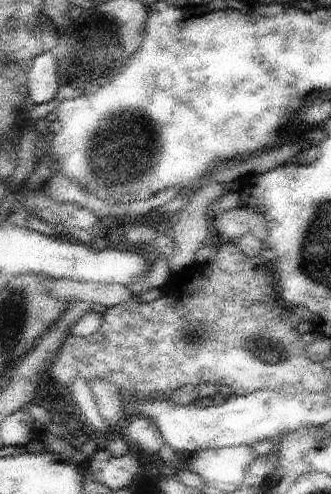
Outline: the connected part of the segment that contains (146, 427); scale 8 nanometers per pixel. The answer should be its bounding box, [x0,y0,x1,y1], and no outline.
[124,414,165,456]

